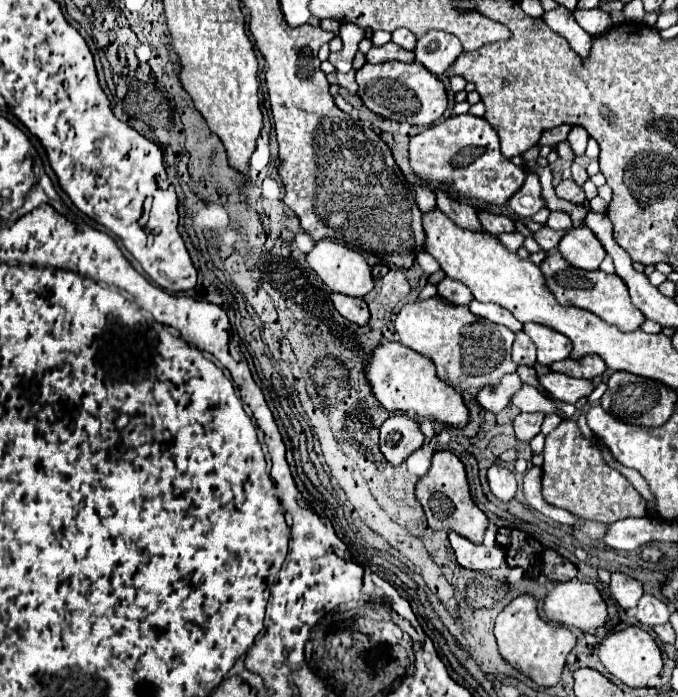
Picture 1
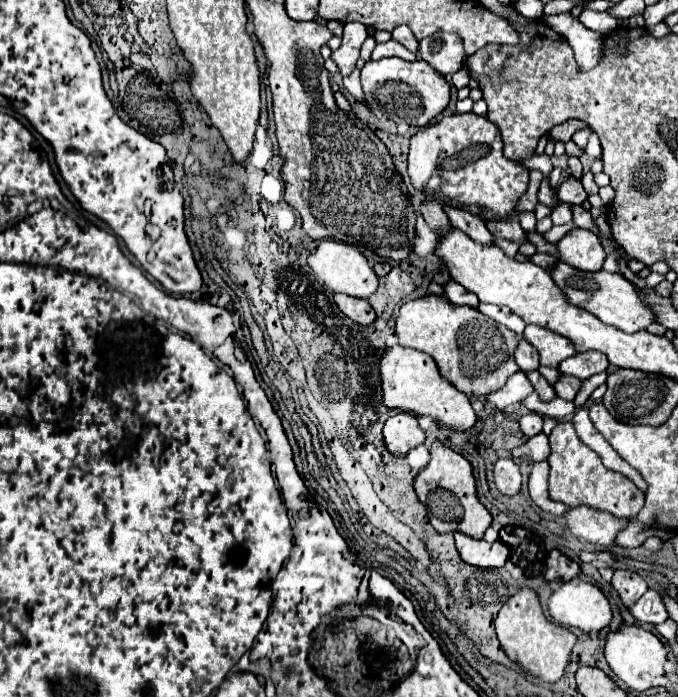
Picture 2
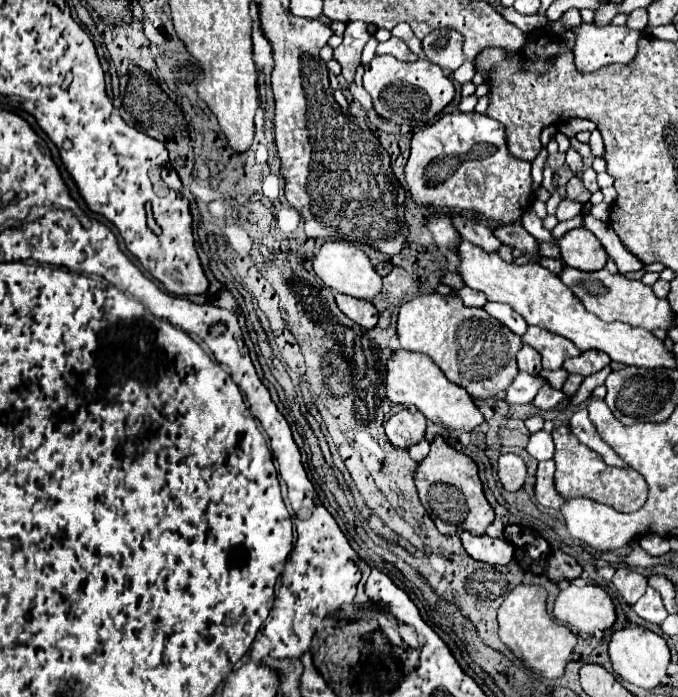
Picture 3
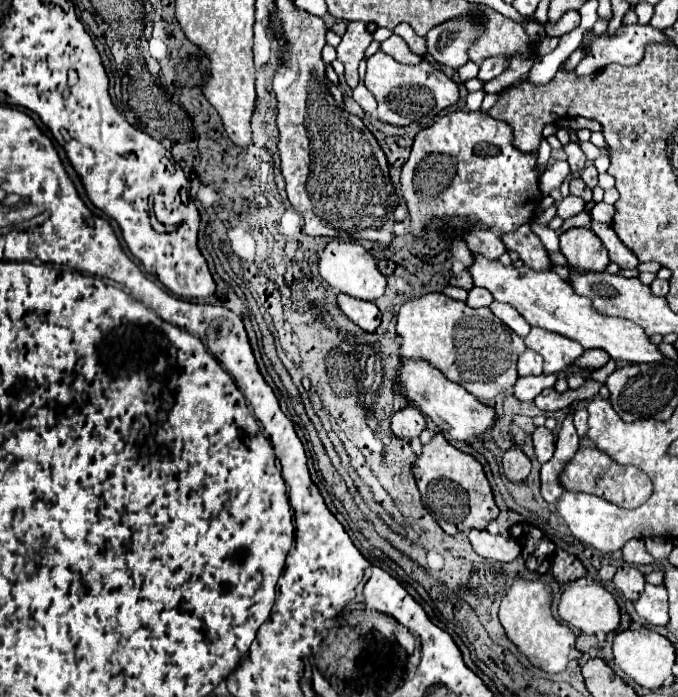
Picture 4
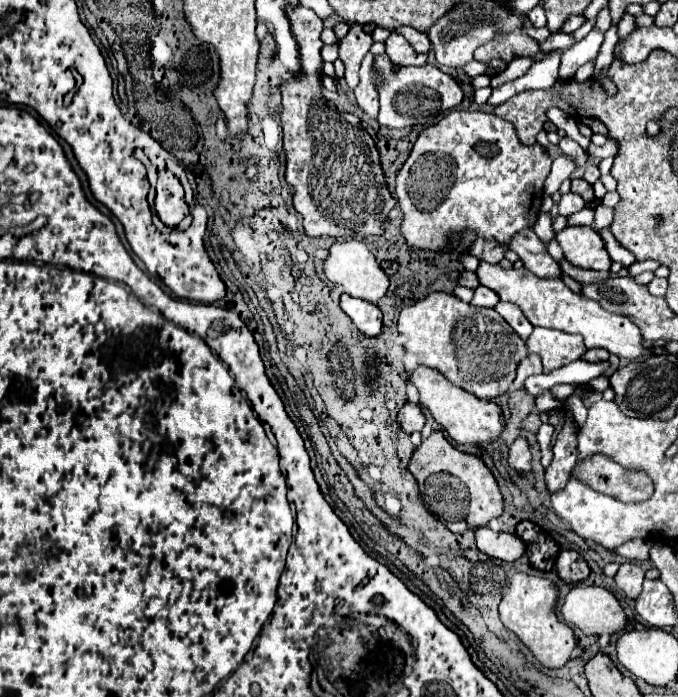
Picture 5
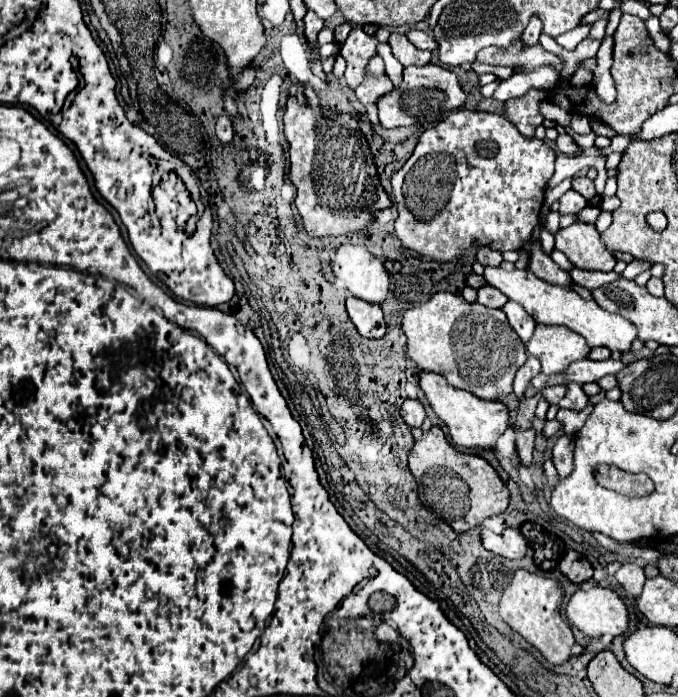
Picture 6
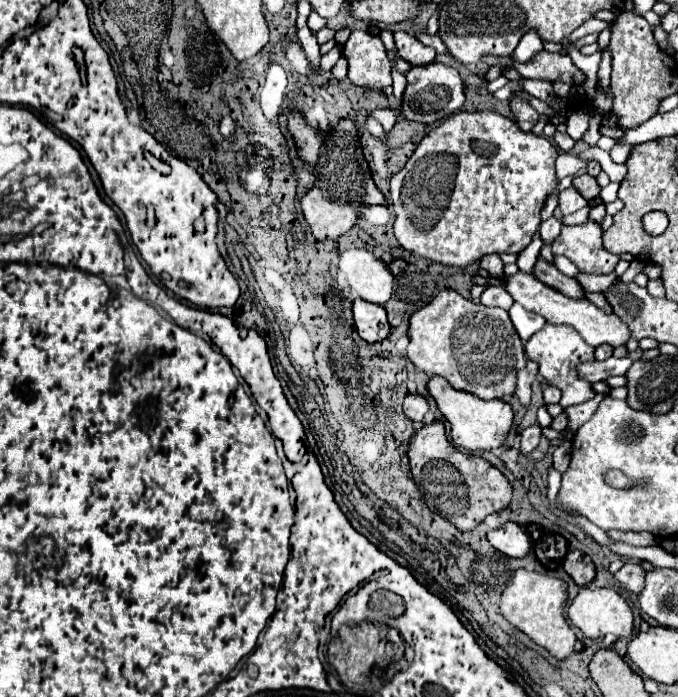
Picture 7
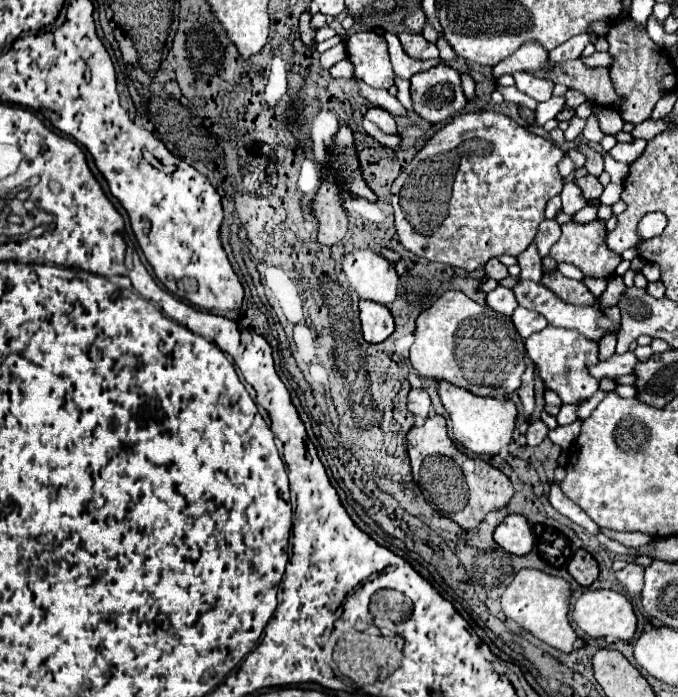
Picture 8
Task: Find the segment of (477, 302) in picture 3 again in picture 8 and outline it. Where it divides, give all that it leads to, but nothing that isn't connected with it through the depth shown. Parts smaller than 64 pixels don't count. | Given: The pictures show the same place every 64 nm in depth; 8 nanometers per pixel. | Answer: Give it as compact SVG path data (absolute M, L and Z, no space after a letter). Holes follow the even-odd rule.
M498 286L496 290L488 292L486 294L486 304L496 312L504 312L506 316L510 316L512 310L518 306L518 302L514 298L514 292L510 288L504 288L504 286Z

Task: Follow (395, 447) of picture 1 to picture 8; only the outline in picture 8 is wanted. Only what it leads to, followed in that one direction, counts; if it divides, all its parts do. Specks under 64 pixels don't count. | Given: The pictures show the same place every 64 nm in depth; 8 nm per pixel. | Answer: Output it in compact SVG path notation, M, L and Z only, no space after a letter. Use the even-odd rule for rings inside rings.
M410 390L408 394L408 412L414 416L422 416L426 418L430 410L430 396L426 394L426 390Z

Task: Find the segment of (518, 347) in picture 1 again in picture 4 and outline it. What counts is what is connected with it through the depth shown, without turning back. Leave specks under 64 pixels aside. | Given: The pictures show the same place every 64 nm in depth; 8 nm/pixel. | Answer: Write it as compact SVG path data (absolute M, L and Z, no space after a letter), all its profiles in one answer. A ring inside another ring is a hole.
M526 348L518 356L518 374L520 376L526 376L526 374L542 374L542 356L538 352L532 352L530 348Z

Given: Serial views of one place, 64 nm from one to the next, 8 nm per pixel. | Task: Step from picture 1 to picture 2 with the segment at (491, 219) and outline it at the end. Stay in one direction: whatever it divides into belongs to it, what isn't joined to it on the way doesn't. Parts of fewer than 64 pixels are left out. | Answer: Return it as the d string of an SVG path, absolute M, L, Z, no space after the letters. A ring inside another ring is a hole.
M504 218L504 220L486 220L486 228L492 232L492 236L498 238L508 238L508 240L516 240L520 244L526 242L524 230L518 222L518 218Z

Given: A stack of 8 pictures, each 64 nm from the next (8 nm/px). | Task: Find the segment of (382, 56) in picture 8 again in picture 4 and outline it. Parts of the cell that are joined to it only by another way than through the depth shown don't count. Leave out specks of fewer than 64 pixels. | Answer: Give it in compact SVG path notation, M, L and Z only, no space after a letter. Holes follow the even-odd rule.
M350 22L346 34L342 36L342 42L338 44L336 52L340 62L344 64L344 78L350 88L356 88L358 84L358 64L364 58L364 50L372 42L372 34L366 30L364 22Z

